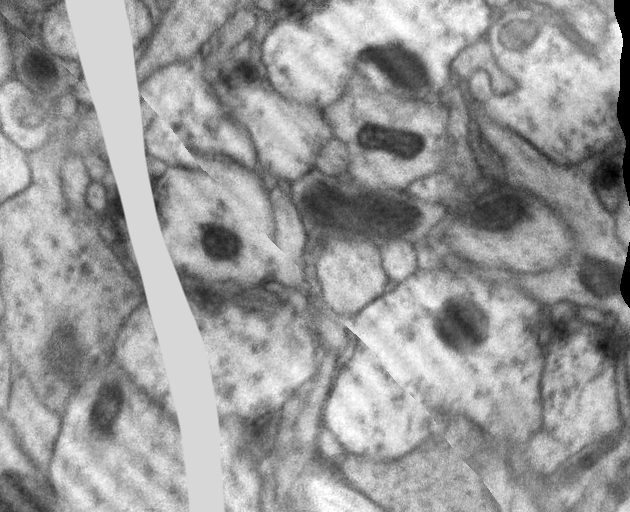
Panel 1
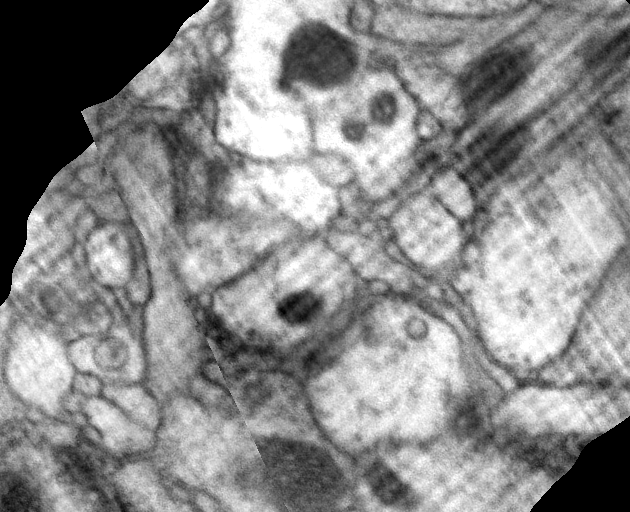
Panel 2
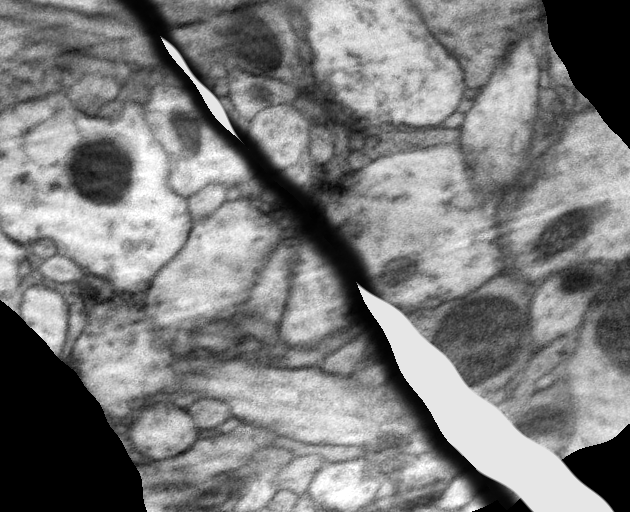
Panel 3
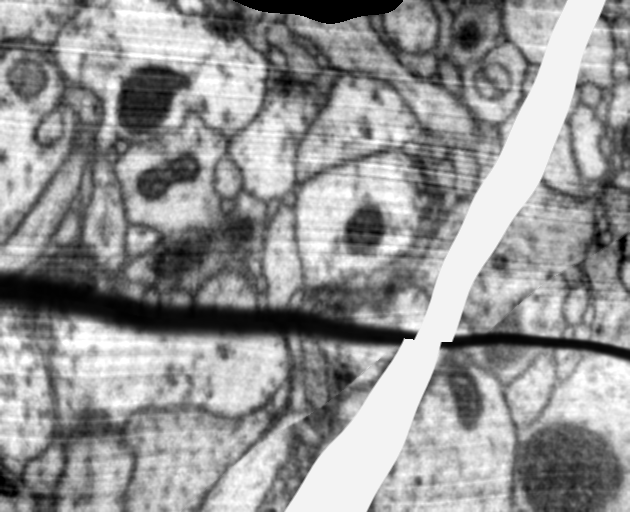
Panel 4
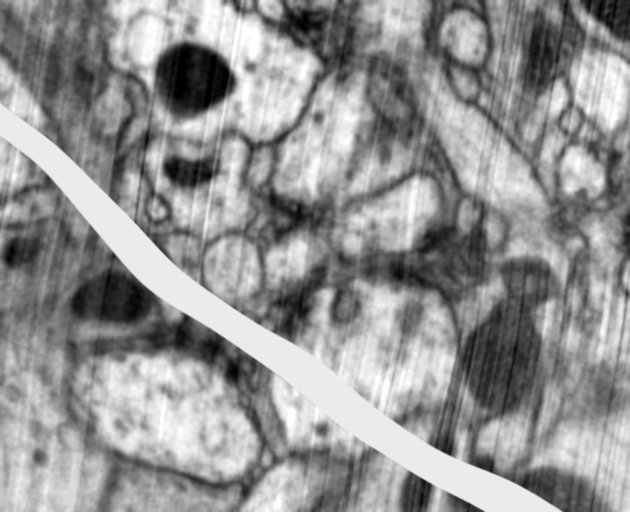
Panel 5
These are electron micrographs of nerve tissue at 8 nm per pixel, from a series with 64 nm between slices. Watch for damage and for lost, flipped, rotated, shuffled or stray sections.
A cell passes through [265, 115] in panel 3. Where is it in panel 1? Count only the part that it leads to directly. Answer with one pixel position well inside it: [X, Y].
[351, 272]

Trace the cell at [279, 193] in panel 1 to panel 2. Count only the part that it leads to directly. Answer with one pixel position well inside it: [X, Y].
[369, 262]

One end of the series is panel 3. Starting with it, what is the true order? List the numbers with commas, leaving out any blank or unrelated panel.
3, 5, 2, 4, 1

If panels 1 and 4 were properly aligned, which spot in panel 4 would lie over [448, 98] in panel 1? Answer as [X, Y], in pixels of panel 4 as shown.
[106, 139]

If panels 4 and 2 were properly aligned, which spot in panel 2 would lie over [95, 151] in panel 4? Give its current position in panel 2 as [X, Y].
[389, 40]

